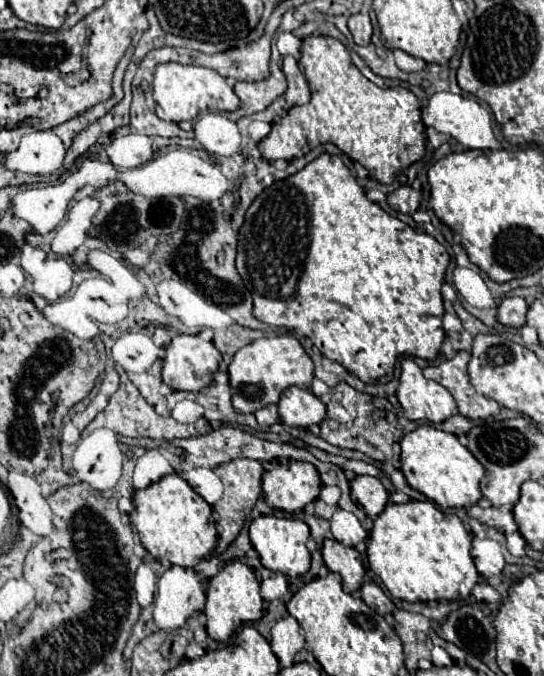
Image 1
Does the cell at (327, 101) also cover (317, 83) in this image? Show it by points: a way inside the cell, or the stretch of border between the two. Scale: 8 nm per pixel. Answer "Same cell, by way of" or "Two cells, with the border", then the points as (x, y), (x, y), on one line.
Same cell, by way of (324, 92)

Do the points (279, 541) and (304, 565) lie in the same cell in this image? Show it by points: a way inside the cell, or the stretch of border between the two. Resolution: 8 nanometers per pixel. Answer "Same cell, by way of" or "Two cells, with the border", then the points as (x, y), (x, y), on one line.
Same cell, by way of (289, 566)

